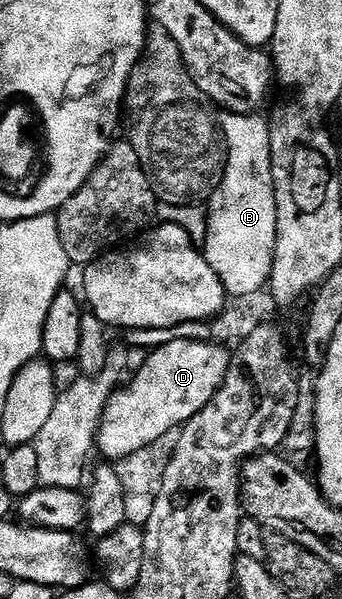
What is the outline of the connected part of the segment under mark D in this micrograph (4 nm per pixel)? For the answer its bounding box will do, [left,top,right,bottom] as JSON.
[95,339,231,460]

